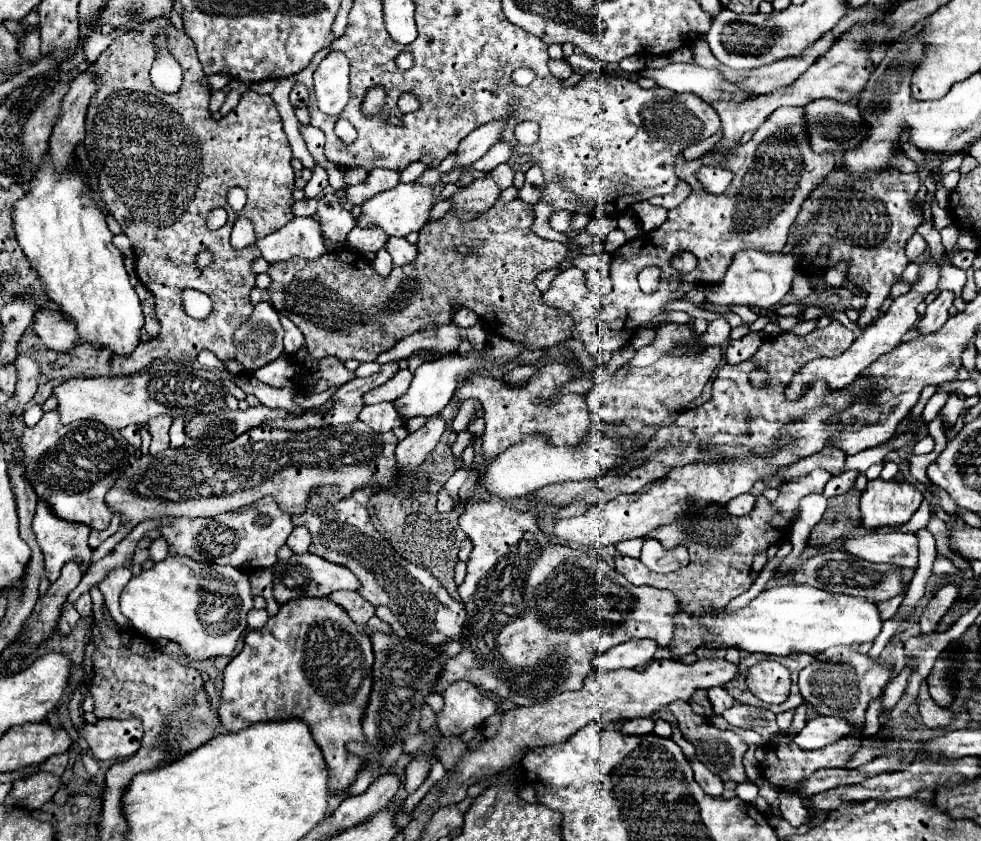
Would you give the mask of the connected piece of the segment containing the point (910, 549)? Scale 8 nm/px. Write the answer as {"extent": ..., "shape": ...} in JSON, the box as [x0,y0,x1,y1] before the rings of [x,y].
{"extent":[842,534,918,568],"shape":[[[864,534],[864,536],[848,536],[842,542],[842,550],[860,556],[868,562],[886,562],[896,566],[914,568],[918,562],[918,538],[916,534]]]}

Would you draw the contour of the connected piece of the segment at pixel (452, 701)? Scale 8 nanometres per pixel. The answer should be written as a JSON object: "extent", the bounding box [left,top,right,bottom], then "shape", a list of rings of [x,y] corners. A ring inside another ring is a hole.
{"extent":[438,680,496,736],"shape":[[[460,680],[444,692],[444,708],[438,714],[438,730],[444,736],[458,736],[468,728],[478,728],[488,716],[496,714],[496,704],[476,686]]]}

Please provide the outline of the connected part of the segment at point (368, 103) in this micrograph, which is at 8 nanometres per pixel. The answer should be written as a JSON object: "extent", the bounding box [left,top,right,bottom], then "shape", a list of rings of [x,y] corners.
{"extent":[362,88,384,114],"shape":[[[372,88],[368,94],[366,94],[366,100],[364,100],[364,106],[362,110],[366,114],[374,112],[374,114],[380,114],[384,108],[384,90],[382,88]]]}

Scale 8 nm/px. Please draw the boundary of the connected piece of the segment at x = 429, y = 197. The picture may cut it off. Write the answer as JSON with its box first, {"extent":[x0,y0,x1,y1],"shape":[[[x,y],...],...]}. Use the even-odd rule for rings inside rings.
{"extent":[356,168,440,236],"shape":[[[430,168],[414,184],[398,184],[392,190],[374,194],[362,204],[362,212],[356,218],[356,226],[382,228],[388,236],[408,236],[410,232],[418,232],[430,220],[430,210],[434,204],[434,186],[438,182],[440,182],[440,172],[436,168]]]}

